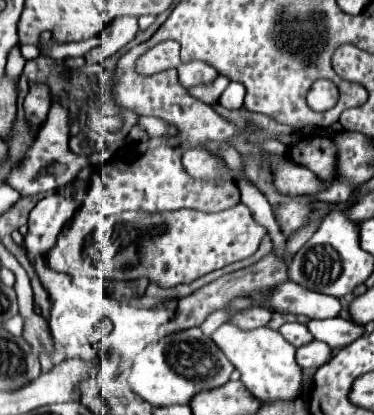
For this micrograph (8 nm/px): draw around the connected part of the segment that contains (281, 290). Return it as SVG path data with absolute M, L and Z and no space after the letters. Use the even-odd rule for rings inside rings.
M292 281L280 285L266 305L274 307L278 313L296 313L306 315L308 319L330 319L338 317L342 311L342 303L336 297L308 291Z

